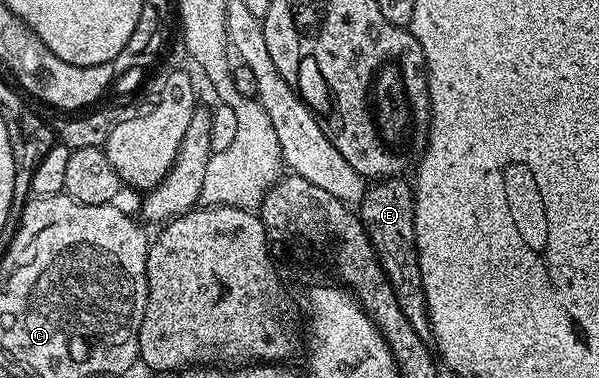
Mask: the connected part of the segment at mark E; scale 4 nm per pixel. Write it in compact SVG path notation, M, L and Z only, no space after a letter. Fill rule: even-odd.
M399 175L383 177L371 185L374 186L370 190L365 190L366 198L362 201L362 209L360 208L362 226L372 247L378 253L378 262L380 267L384 267L384 275L388 275L388 283L392 283L392 292L396 295L396 303L400 303L400 311L404 311L408 323L412 323L416 335L429 338L430 320L420 279L414 226L414 191L411 182L405 176Z

